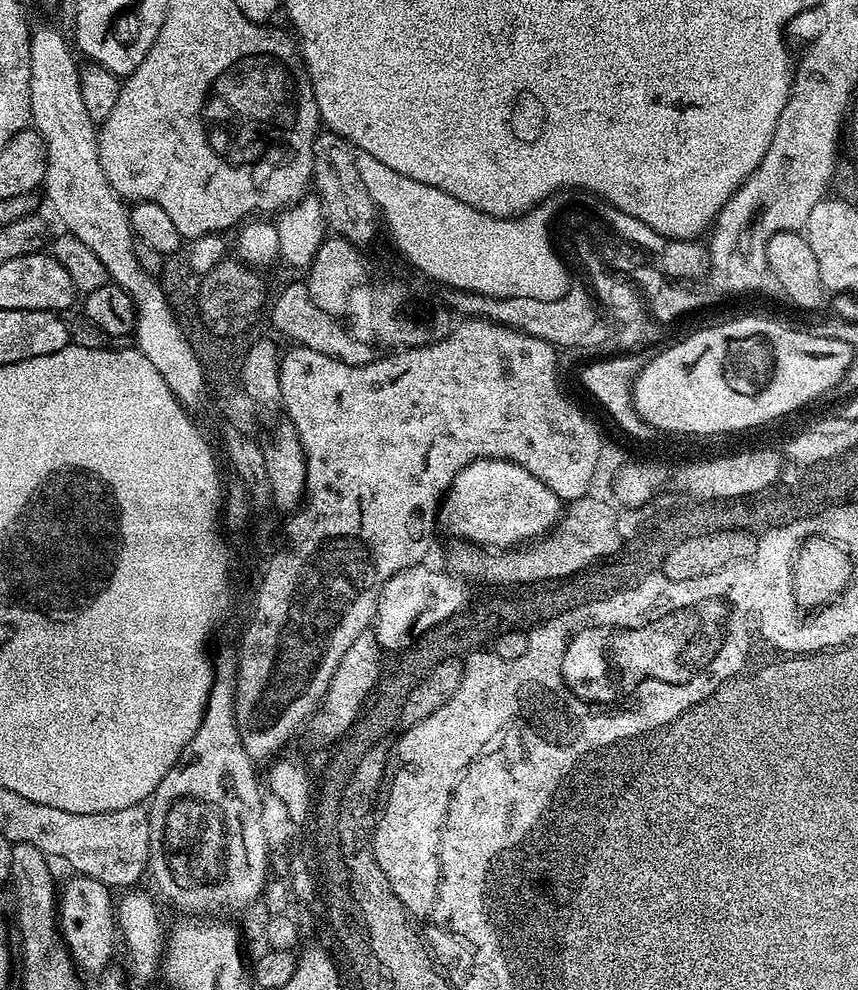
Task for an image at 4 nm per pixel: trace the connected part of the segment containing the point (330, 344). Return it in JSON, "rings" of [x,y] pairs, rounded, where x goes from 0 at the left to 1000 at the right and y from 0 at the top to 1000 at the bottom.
{"rings":[[[358,286],[333,288],[323,297],[322,304],[318,307],[316,304],[315,315],[316,311],[318,329],[329,338],[337,339],[341,348],[371,354],[371,358],[388,360],[404,368],[429,368],[436,362],[435,348],[428,343],[416,343],[393,320],[380,317],[380,313],[371,313],[371,309],[366,309]]]}

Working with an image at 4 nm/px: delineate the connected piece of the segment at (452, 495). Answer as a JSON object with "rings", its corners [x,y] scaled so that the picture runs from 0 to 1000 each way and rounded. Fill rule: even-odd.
{"rings":[[[555,465],[533,479],[517,498],[512,528],[530,544],[565,556],[596,556],[638,541],[655,524],[655,507],[618,475],[593,465]]]}

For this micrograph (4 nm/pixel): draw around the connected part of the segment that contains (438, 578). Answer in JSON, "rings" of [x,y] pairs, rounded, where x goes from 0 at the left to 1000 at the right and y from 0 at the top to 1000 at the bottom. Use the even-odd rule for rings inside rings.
{"rings":[[[499,570],[474,573],[457,581],[443,597],[438,608],[436,632],[444,656],[473,657],[501,635],[547,613],[550,597],[543,586],[521,577],[513,578]]]}

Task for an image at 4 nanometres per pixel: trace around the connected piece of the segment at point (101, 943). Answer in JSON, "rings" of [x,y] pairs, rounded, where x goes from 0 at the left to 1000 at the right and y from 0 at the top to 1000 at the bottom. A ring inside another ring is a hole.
{"rings":[[[84,883],[80,886],[76,893],[73,891],[68,901],[70,943],[75,946],[75,953],[84,963],[84,970],[87,971],[89,977],[94,983],[120,984],[132,973],[131,965],[135,962],[135,954],[138,958],[138,921],[133,916],[133,905],[131,909],[132,898],[120,893],[119,890],[100,884]]]}

